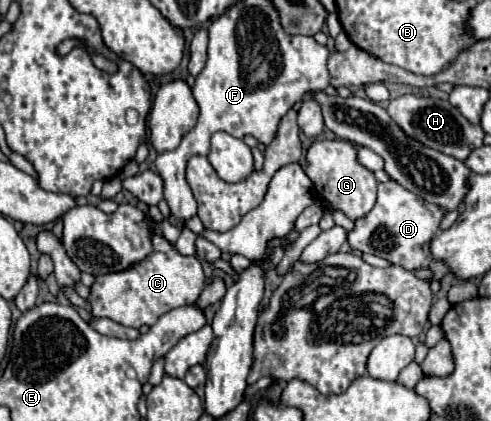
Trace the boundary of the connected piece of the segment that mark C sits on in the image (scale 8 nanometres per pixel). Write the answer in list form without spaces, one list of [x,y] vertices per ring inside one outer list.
[[[158,233],[154,235],[154,251],[142,263],[122,271],[96,277],[92,293],[88,297],[92,305],[92,315],[108,317],[124,327],[140,329],[142,325],[154,325],[160,315],[194,303],[204,289],[204,271],[196,257],[182,257],[174,245],[170,245]]]

